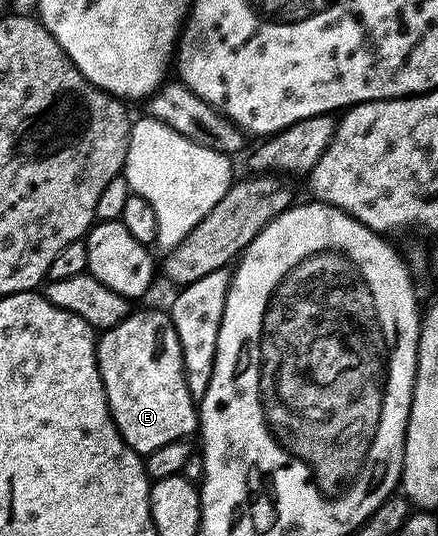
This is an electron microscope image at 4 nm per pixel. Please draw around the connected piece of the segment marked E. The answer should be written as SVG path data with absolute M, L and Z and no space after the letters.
M139 312L137 317L101 338L98 358L110 414L128 447L135 449L139 455L145 455L151 449L159 449L162 445L186 443L189 437L191 440L197 434L196 397L190 391L184 351L180 347L180 339L176 339L176 331L169 316Z

